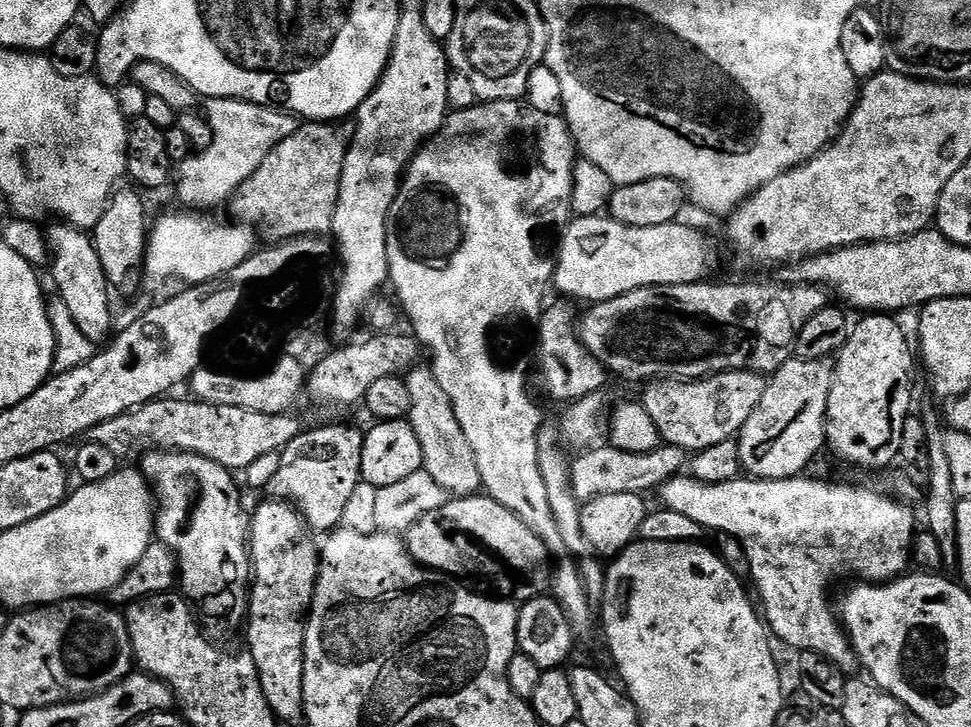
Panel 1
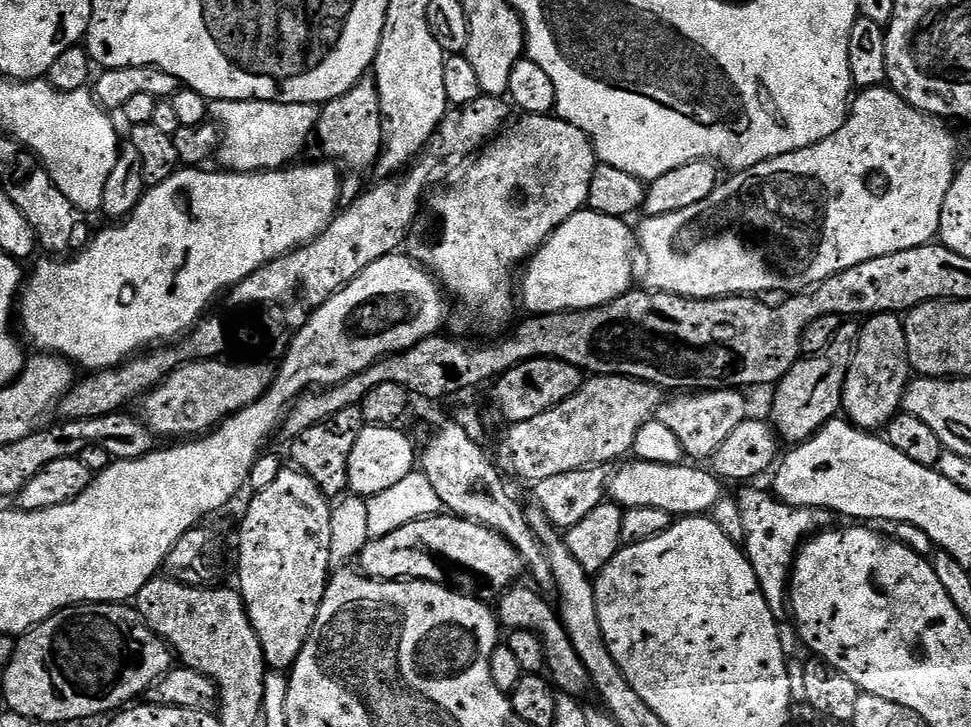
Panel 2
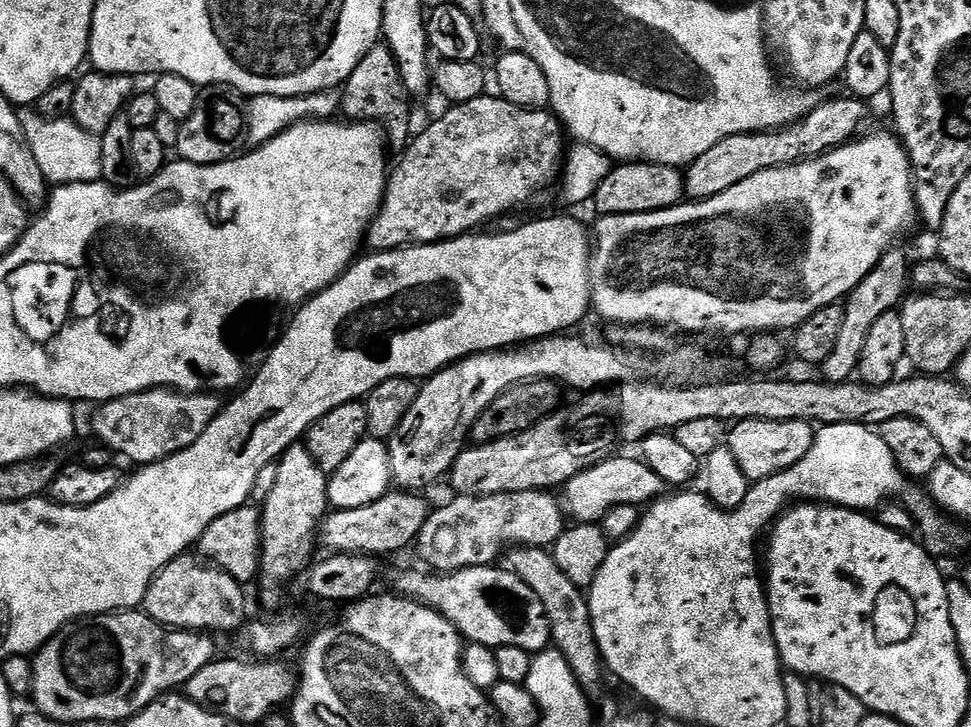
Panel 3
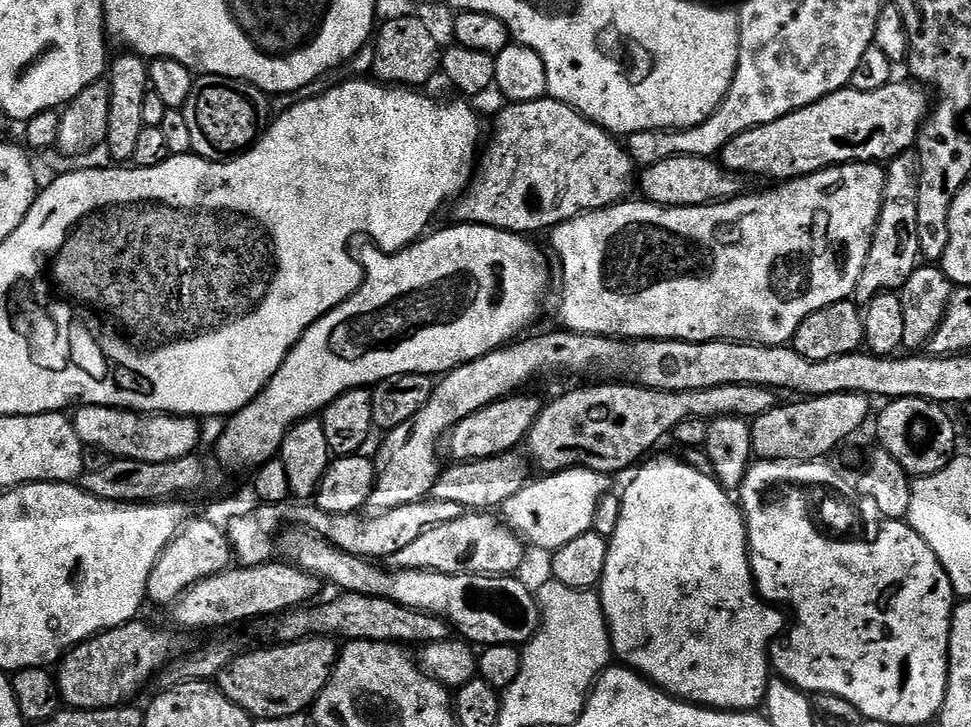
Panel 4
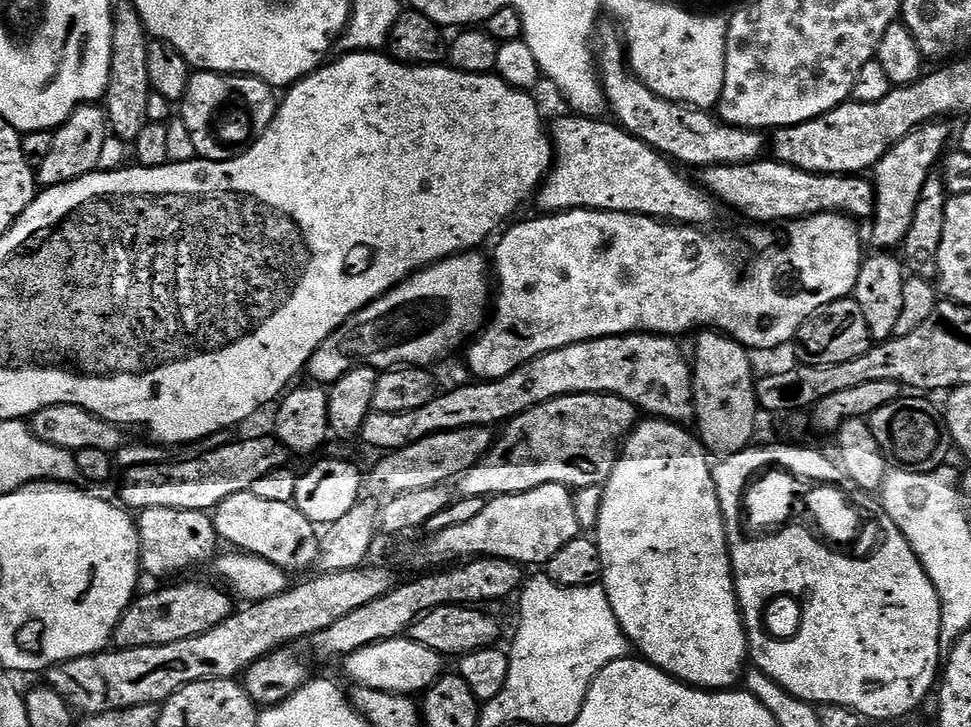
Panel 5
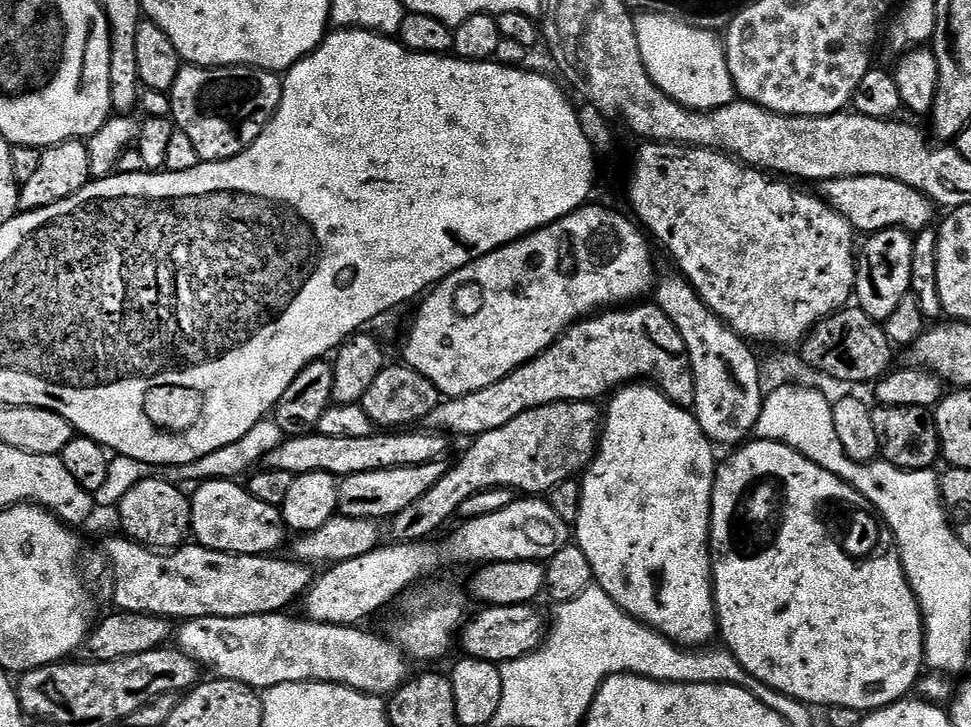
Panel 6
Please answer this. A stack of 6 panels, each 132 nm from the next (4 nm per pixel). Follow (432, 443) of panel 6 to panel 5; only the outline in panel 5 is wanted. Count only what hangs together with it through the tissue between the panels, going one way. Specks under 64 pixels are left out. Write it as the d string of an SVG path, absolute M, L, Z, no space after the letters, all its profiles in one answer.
M275 435L252 436L249 440L236 440L221 448L212 448L205 456L192 456L189 460L173 459L167 464L143 464L123 469L120 480L120 500L123 507L139 514L146 510L198 510L211 513L226 498L250 492L254 482L270 474L270 470L289 467L290 453Z

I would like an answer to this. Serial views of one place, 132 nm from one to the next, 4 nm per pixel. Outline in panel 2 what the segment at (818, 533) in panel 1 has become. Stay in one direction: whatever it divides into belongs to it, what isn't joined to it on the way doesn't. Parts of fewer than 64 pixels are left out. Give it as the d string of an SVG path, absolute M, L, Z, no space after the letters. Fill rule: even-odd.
M637 458L632 462L633 464L621 463L621 468L611 473L608 482L607 495L611 503L618 504L625 510L654 506L654 510L666 510L673 518L683 518L711 513L712 507L720 501L721 481L711 471L704 469L703 472L700 469L703 467L693 466L688 462L659 464ZM756 486L745 487L748 489L738 496L744 527L742 547L748 553L749 562L754 566L758 586L770 610L780 614L786 608L786 593L792 575L792 561L796 553L800 551L800 546L805 540L815 536L817 532L825 531L833 523L831 520L834 520L834 516L824 508L783 504L771 491L759 492L752 487Z

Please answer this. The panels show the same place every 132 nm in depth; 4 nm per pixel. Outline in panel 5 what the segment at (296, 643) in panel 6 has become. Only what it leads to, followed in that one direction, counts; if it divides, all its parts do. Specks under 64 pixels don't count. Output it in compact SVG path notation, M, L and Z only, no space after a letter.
M397 638L366 646L343 657L342 664L345 674L353 680L353 685L379 692L393 692L396 696L415 697L427 692L431 684L440 679L445 671L446 660L430 650L430 646L422 646L407 638Z

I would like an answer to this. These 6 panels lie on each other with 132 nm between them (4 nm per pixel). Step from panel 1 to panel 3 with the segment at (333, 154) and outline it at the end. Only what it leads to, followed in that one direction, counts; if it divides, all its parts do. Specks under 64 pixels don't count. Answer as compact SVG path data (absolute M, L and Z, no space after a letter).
M377 42L371 50L354 66L354 74L342 85L340 112L352 122L385 122L390 129L390 136L396 139L397 149L403 150L410 143L408 132L408 100L410 93L404 84L400 67L391 48L384 42Z

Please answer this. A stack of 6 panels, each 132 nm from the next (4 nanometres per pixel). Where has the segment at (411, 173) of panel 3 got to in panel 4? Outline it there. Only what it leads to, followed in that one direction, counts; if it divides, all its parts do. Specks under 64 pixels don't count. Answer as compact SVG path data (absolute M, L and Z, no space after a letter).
M543 98L536 101L505 103L505 108L496 116L496 129L492 132L492 141L479 153L478 167L474 172L474 179L469 185L467 192L455 201L455 219L461 224L481 224L490 226L498 230L507 232L519 232L521 234L533 234L532 232L547 233L560 224L565 224L576 216L581 216L584 212L597 212L600 208L608 208L611 204L621 203L629 195L628 191L633 191L634 177L637 175L638 168L632 159L632 153L627 147L612 133L607 132L602 126L598 126L592 120L587 120L581 112L571 108L569 104L563 104L560 100Z

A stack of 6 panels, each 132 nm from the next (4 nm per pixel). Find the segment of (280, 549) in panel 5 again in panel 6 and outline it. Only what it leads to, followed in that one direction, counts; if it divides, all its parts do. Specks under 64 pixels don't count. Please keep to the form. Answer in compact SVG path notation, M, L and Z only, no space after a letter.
M235 479L230 480L205 480L195 485L196 493L191 493L192 501L192 526L191 535L195 543L202 548L218 550L219 552L233 552L239 556L262 556L277 551L276 547L284 540L286 525L281 509L266 506L266 502L258 502L248 492L243 483Z

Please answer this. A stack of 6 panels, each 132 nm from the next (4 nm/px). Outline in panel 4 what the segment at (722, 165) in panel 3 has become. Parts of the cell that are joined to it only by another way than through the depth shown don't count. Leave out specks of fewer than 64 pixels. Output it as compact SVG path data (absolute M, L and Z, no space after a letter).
M893 82L882 86L882 90L869 92L851 86L840 88L834 94L810 106L802 106L802 110L794 110L786 114L786 118L778 118L778 122L766 122L762 126L754 126L738 134L738 138L726 142L723 152L718 157L719 163L741 178L765 176L768 182L787 182L839 164L853 164L853 162L871 164L893 160L915 145L920 127L930 111L929 89L916 82L907 83Z

